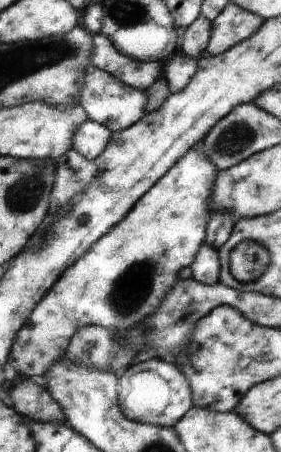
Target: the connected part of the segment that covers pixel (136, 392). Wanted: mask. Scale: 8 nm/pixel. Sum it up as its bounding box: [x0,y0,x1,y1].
[118,357,194,428]

